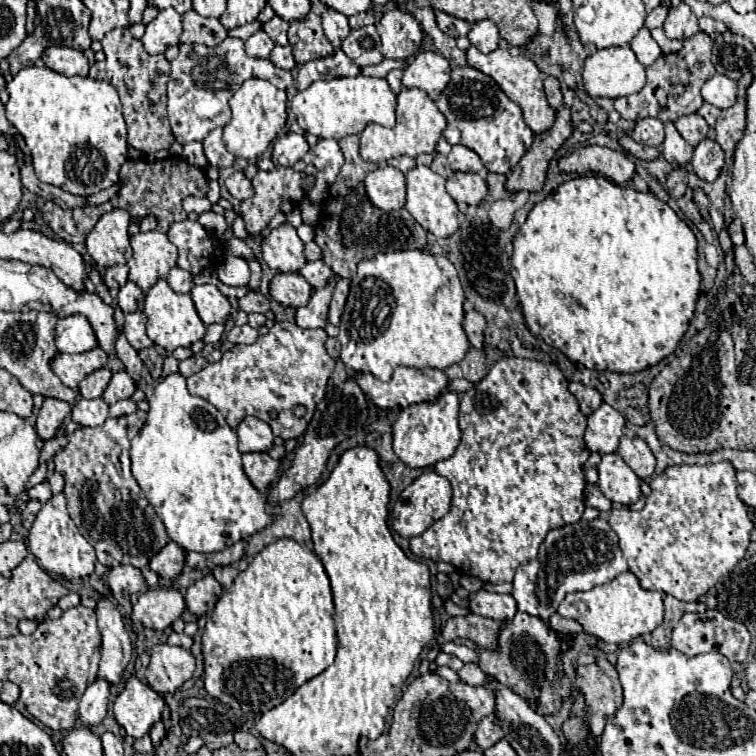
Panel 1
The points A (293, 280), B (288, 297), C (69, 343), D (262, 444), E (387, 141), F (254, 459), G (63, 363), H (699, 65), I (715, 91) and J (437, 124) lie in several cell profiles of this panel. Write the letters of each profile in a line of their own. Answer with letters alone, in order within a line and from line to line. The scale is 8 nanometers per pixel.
A B
C
D
E J
F
G
H
I

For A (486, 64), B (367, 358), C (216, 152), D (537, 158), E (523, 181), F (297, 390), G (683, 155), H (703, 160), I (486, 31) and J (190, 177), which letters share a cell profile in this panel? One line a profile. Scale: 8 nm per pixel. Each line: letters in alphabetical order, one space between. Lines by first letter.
A
B
C
D E
F
G
H
I
J

